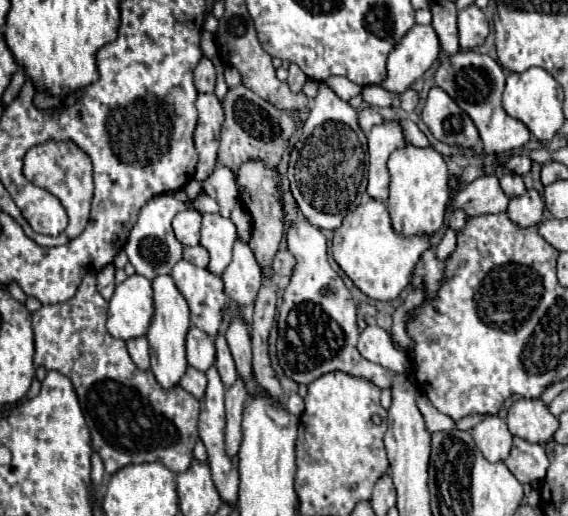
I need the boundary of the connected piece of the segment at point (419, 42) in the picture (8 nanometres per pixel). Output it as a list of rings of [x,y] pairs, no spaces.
[[[413,25],[389,53],[387,77],[381,87],[391,95],[403,93],[439,59],[439,55],[441,45],[433,25]]]

